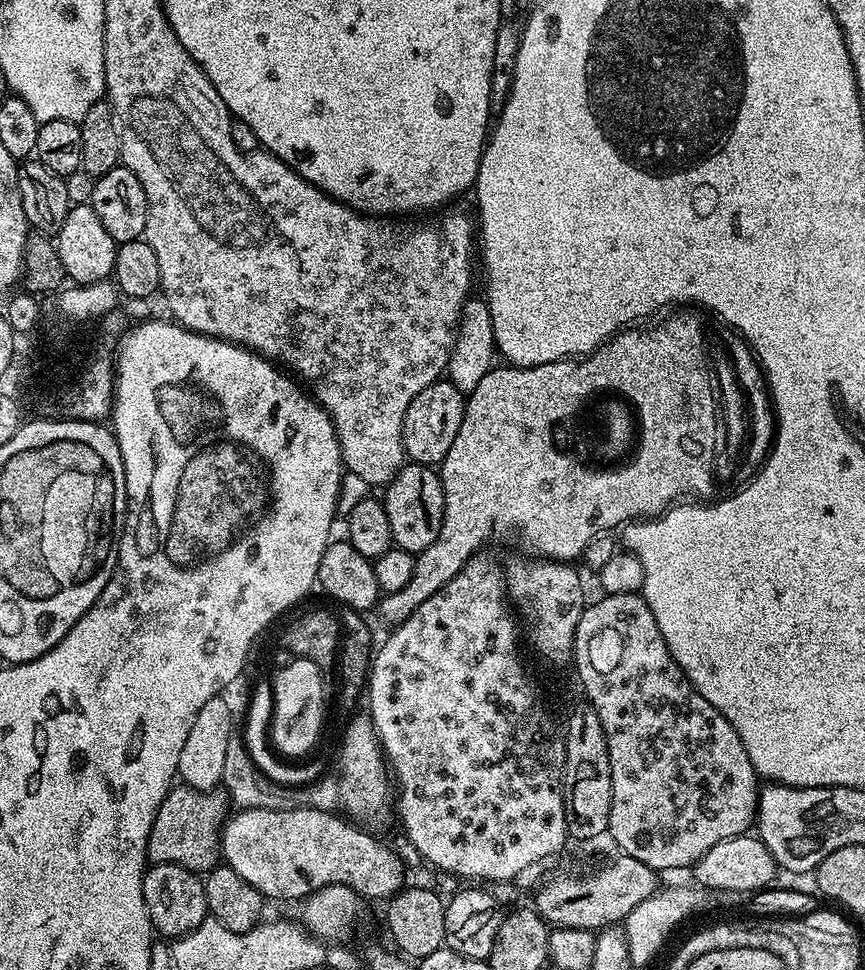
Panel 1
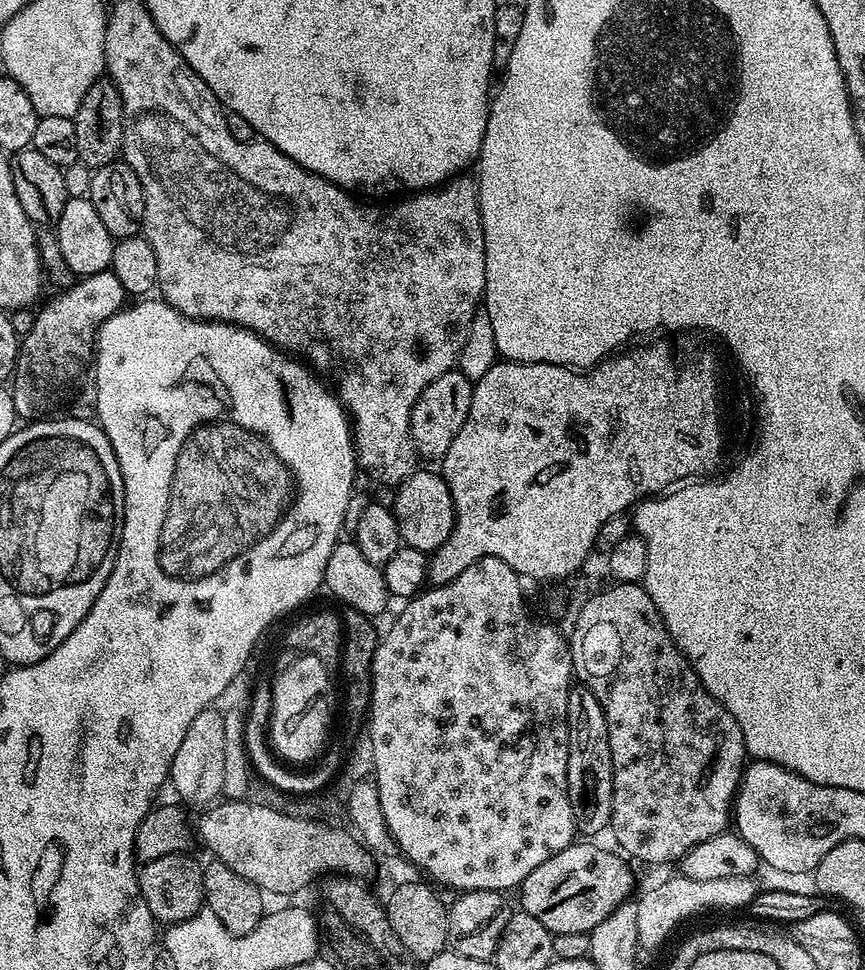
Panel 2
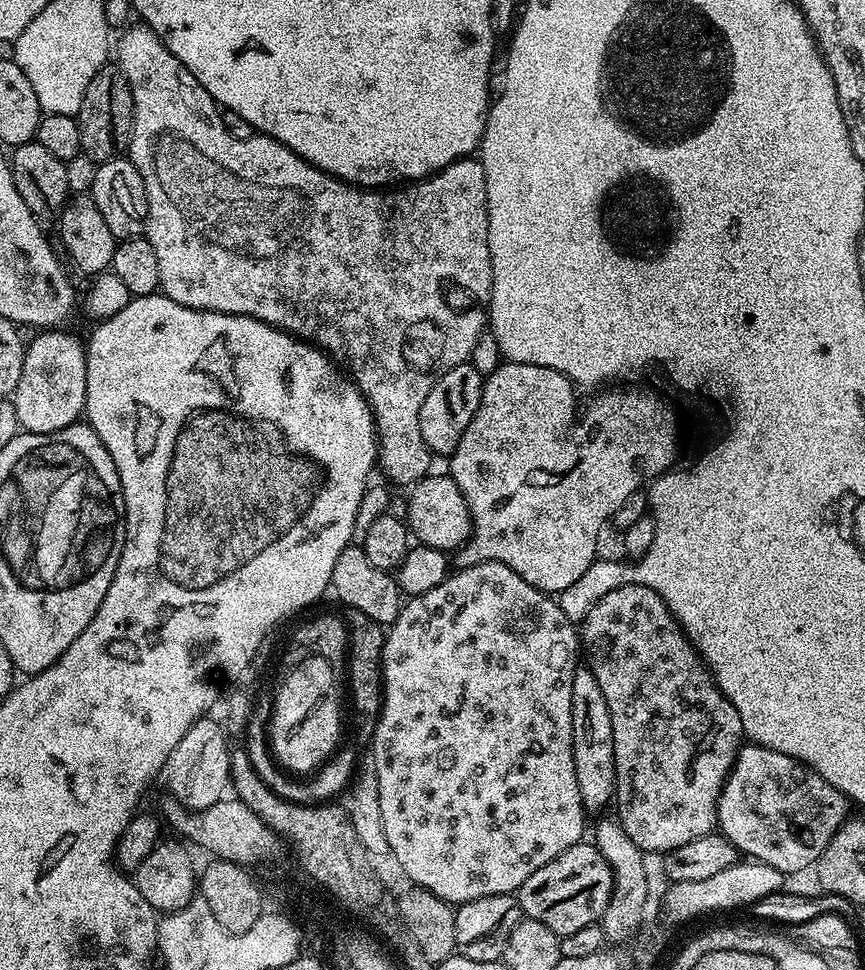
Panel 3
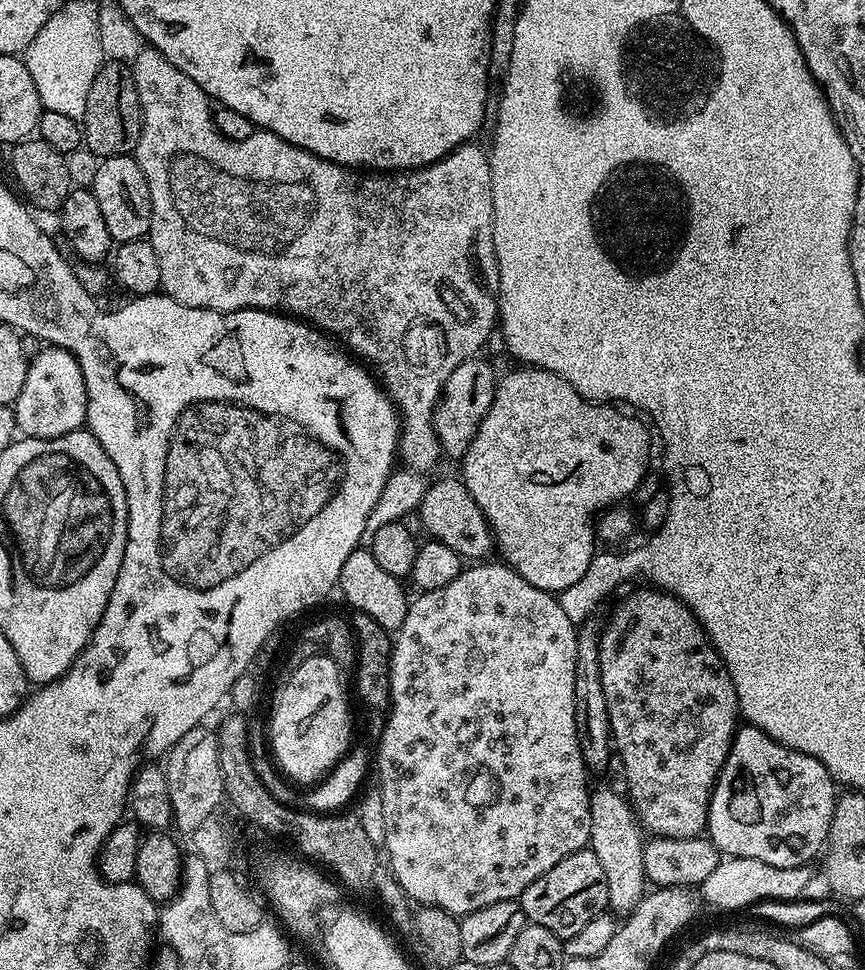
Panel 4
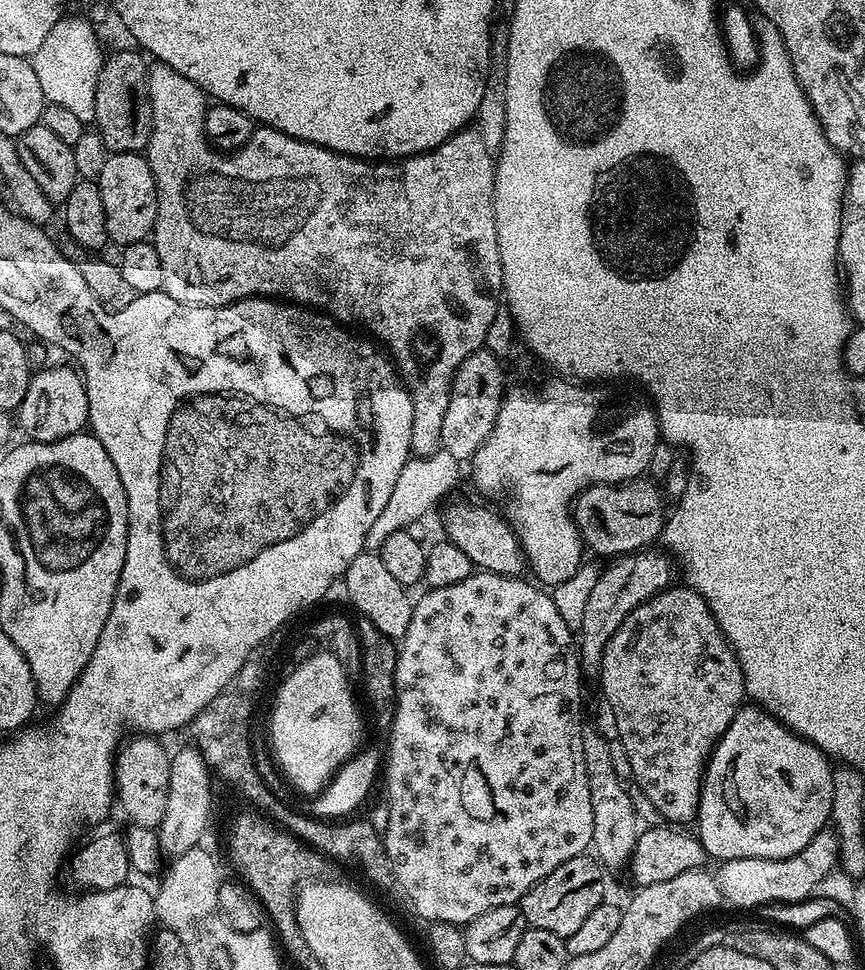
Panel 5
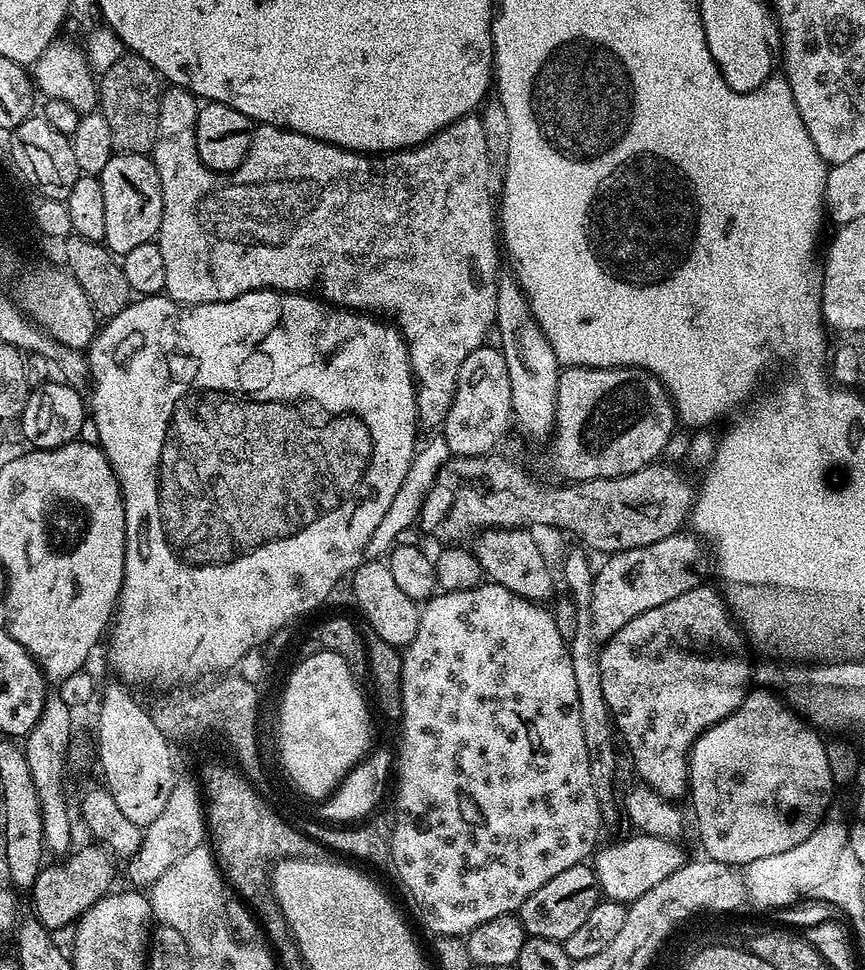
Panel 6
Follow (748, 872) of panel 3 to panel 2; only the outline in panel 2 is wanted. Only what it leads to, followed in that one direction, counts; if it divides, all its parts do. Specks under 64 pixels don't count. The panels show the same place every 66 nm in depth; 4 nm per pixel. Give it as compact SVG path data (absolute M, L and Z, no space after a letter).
M673 874L669 880L653 886L649 892L641 894L635 901L638 910L638 938L643 938L647 944L654 944L658 948L687 916L696 916L704 905L712 904L744 904L751 895L758 894L758 886L752 876L738 878L710 878L698 882L695 878L686 878Z

